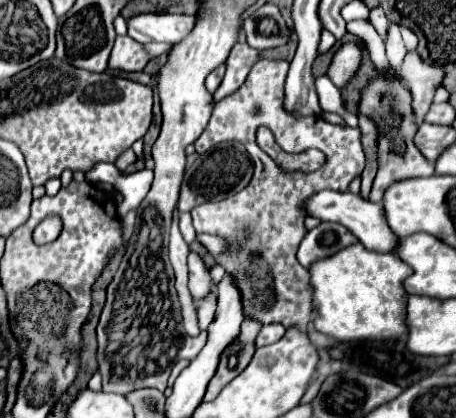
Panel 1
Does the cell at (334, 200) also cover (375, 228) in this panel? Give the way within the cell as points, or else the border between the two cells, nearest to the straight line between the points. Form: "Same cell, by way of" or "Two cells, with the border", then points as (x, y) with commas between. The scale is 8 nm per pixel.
Same cell, by way of (355, 214)

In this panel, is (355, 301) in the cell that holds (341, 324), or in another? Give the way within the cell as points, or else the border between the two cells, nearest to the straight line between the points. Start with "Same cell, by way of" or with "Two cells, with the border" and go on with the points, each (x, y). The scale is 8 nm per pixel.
Same cell, by way of (340, 310)

